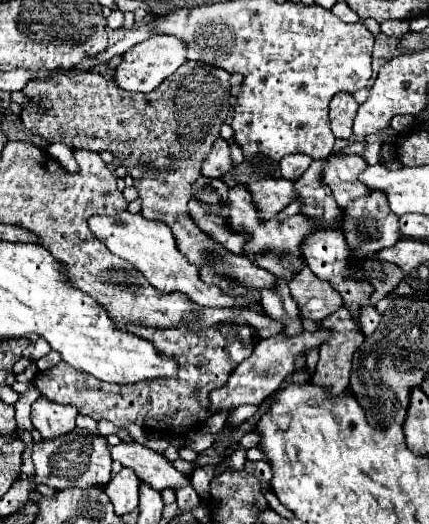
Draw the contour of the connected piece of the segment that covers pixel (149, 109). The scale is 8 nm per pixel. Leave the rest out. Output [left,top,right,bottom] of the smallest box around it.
[21,62,277,292]

